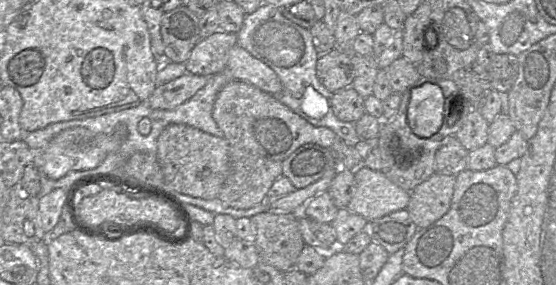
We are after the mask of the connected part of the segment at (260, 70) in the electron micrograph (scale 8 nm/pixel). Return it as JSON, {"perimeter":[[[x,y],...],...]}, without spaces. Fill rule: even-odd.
{"perimeter":[[[238,44],[229,50],[227,72],[233,79],[249,83],[271,95],[282,89],[278,75]]]}

